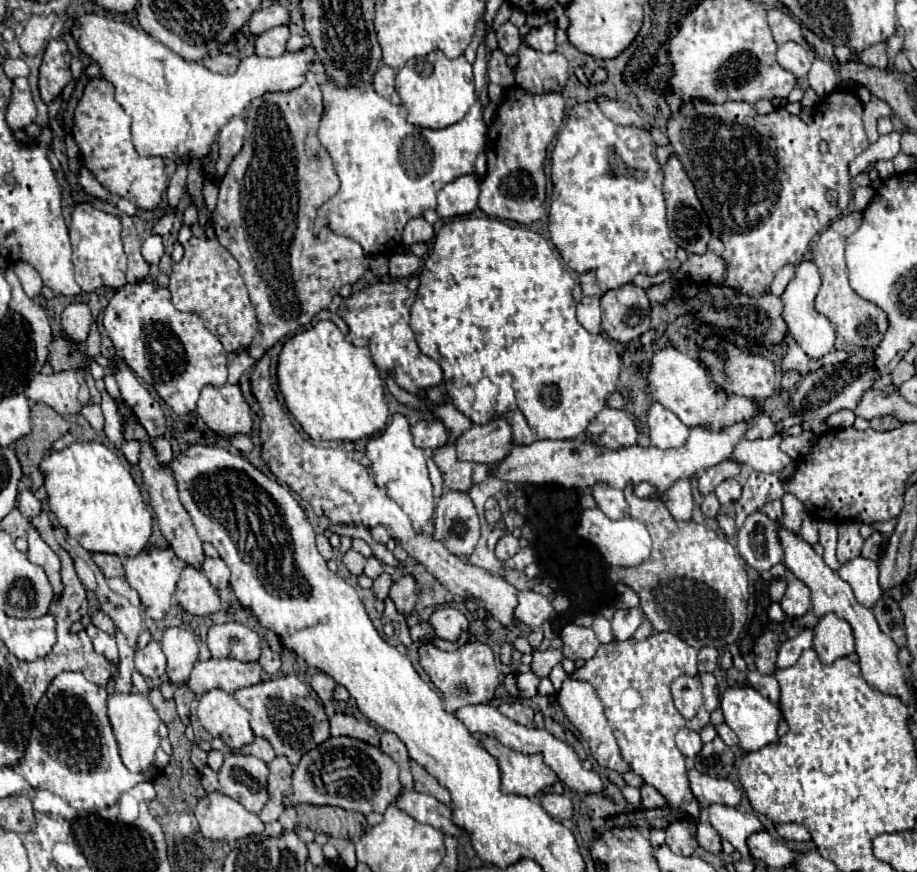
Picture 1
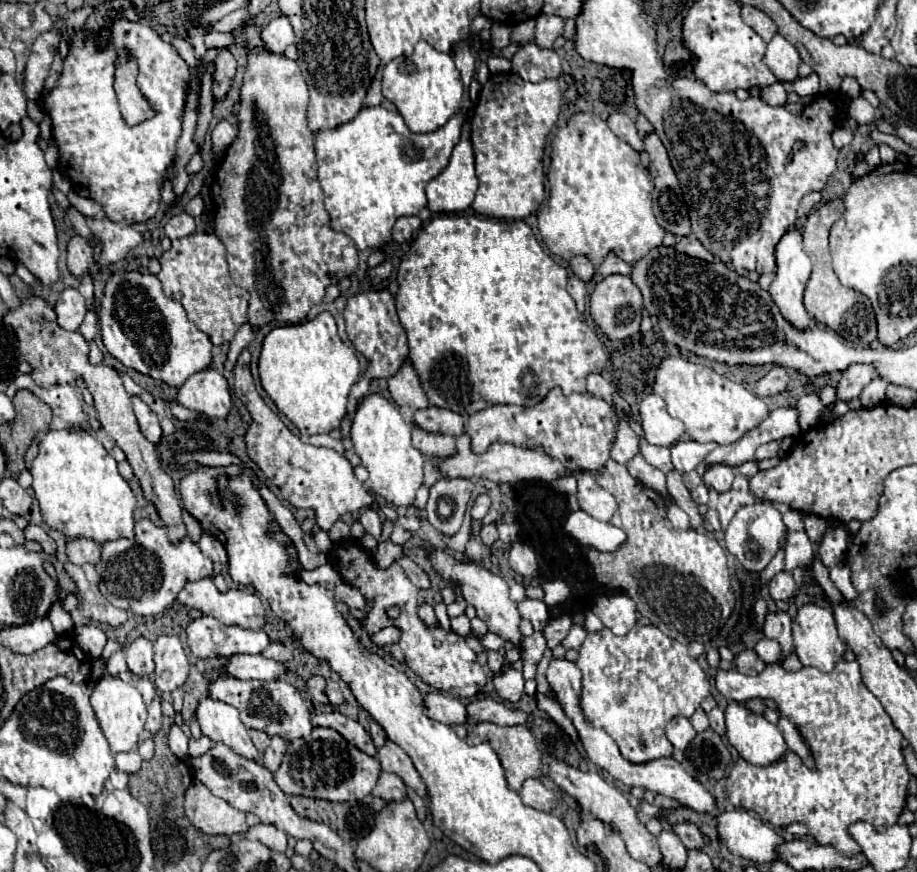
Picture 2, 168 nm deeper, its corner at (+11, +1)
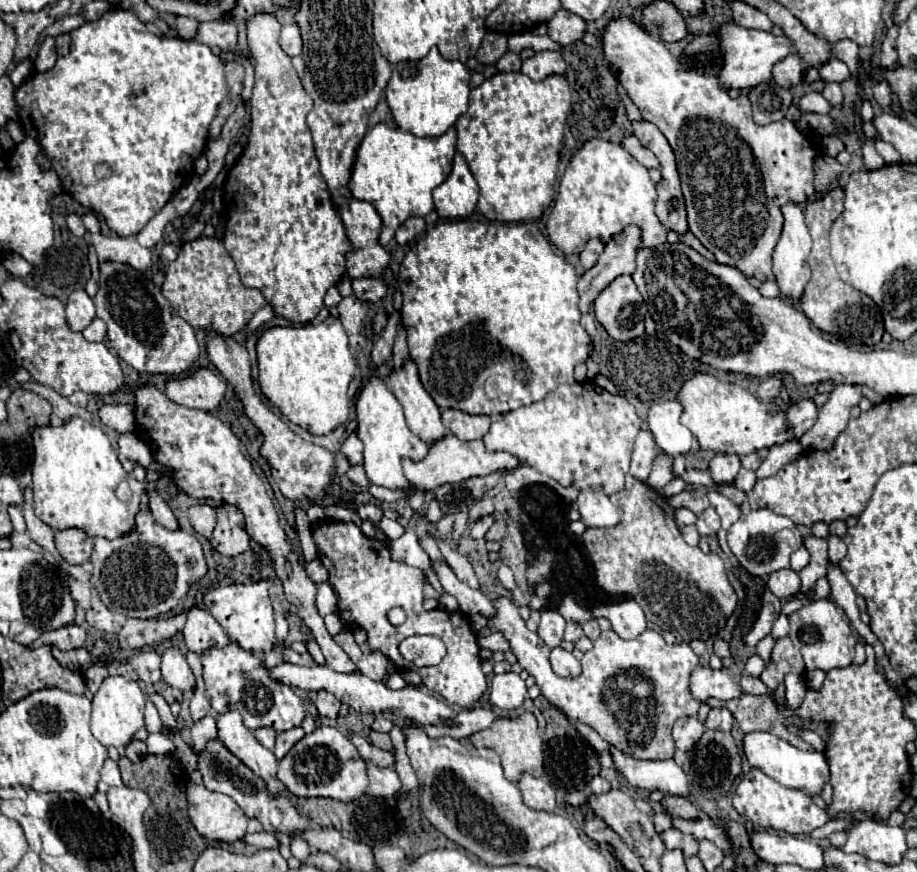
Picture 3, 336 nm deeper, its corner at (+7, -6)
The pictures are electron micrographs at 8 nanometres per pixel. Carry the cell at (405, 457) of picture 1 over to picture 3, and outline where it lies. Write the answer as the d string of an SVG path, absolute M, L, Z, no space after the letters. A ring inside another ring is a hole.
M372 377L360 391L356 399L356 419L358 419L358 437L364 443L364 469L368 481L372 485L380 485L392 491L414 493L414 485L404 477L402 459L420 461L428 453L428 445L424 445L406 425L404 409L394 393L384 385L384 381Z

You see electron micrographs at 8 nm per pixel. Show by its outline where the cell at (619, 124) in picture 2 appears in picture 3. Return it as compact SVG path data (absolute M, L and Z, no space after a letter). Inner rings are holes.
M626 135L626 137L622 139L622 147L624 147L640 165L644 165L644 167L648 167L648 169L658 167L658 161L656 161L654 153L652 153L650 149L646 149L634 135Z

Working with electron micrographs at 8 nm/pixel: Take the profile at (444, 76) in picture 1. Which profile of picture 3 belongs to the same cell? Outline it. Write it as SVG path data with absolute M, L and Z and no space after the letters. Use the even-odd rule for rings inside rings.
M436 47L420 61L404 61L392 67L392 77L386 87L386 101L400 129L416 137L440 137L456 119L468 111L470 73L460 61L446 61Z

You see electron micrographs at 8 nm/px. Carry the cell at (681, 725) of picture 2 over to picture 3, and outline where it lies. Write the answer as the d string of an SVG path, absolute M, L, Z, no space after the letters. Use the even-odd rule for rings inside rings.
M696 717L678 719L674 723L674 729L672 729L672 737L674 737L676 749L688 751L702 737L702 733L704 733L704 725L698 723Z

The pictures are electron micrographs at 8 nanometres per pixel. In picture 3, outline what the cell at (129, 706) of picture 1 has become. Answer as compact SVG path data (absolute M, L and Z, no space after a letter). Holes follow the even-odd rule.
M120 675L106 677L92 699L92 735L104 747L126 747L132 741L134 733L144 727L144 703L146 695L136 681L128 681Z

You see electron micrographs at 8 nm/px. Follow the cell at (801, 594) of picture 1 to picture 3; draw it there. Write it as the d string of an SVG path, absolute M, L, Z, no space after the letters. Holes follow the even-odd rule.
M780 569L780 573L772 573L768 579L768 589L778 599L788 599L800 591L800 577L792 569Z

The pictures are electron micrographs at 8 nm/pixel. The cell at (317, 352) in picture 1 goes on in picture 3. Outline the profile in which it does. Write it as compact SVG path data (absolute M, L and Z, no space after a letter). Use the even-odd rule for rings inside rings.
M336 317L324 319L320 325L302 325L302 327L272 327L258 339L258 369L260 369L260 389L262 393L286 415L292 423L310 431L312 435L328 435L336 427L344 425L350 415L350 403L346 391L354 379L356 359L348 349L348 337L344 327Z

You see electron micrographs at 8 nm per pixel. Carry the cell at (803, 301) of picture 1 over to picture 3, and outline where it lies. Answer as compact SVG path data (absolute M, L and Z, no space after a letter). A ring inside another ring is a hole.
M788 203L782 207L782 213L784 213L784 229L782 229L782 237L774 249L774 275L776 275L776 283L780 287L780 293L786 297L786 299L792 299L794 303L800 303L802 295L804 295L804 289L810 281L810 265L808 265L808 255L810 255L810 247L812 247L812 239L810 239L810 233L808 233L808 227L804 223L804 213L802 213L802 207L794 205L794 203Z

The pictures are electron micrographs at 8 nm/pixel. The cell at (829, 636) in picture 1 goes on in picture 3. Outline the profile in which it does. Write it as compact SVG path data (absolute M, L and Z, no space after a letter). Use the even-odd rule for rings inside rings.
M820 599L814 601L800 611L790 615L790 637L792 643L798 647L798 651L804 657L806 669L822 669L830 671L836 667L848 667L854 659L854 645L858 643L858 635L852 631L846 615L830 601Z

